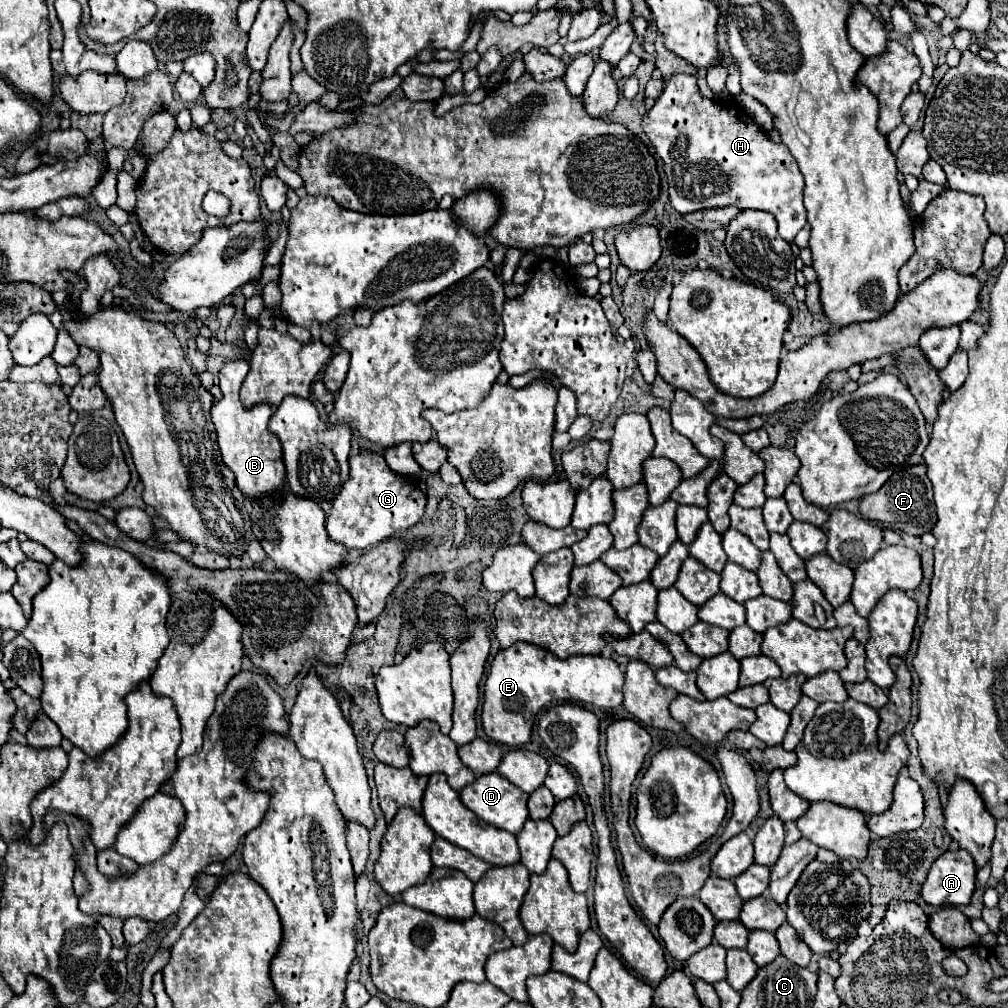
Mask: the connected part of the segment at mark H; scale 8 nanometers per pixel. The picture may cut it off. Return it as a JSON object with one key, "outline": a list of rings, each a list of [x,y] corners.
{"outline":[[[672,74],[668,80],[664,80],[664,92],[656,98],[656,104],[644,114],[640,126],[652,142],[656,156],[662,160],[662,168],[668,178],[670,204],[676,212],[688,214],[704,208],[722,206],[736,206],[738,210],[764,210],[778,220],[778,232],[788,242],[792,242],[798,230],[806,224],[806,208],[802,204],[804,176],[788,146],[772,142],[764,132],[760,132],[754,122],[746,124],[746,112],[742,112],[738,106],[728,106],[702,96],[696,84],[696,76]]]}

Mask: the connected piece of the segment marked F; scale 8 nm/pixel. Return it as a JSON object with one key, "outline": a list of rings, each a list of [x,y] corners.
{"outline":[[[916,464],[908,470],[896,472],[892,478],[888,478],[888,482],[878,492],[860,498],[860,514],[866,520],[888,524],[912,536],[922,536],[930,532],[936,524],[936,508],[934,508],[934,498],[932,498],[932,484],[926,476],[926,466]]]}

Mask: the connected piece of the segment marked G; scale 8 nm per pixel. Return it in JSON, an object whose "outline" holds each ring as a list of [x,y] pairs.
{"outline":[[[362,450],[358,456],[350,456],[350,478],[332,502],[326,530],[334,542],[352,550],[366,550],[420,522],[424,508],[426,494],[414,482],[394,474],[380,454]]]}

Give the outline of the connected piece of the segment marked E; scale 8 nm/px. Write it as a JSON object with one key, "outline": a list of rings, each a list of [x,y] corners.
{"outline":[[[516,642],[514,646],[500,650],[492,660],[490,674],[484,684],[482,728],[486,736],[498,744],[522,746],[530,740],[534,716],[542,706],[550,702],[586,702],[606,710],[618,708],[622,704],[622,684],[624,672],[612,658],[570,656],[558,660],[552,652],[536,644]]]}

